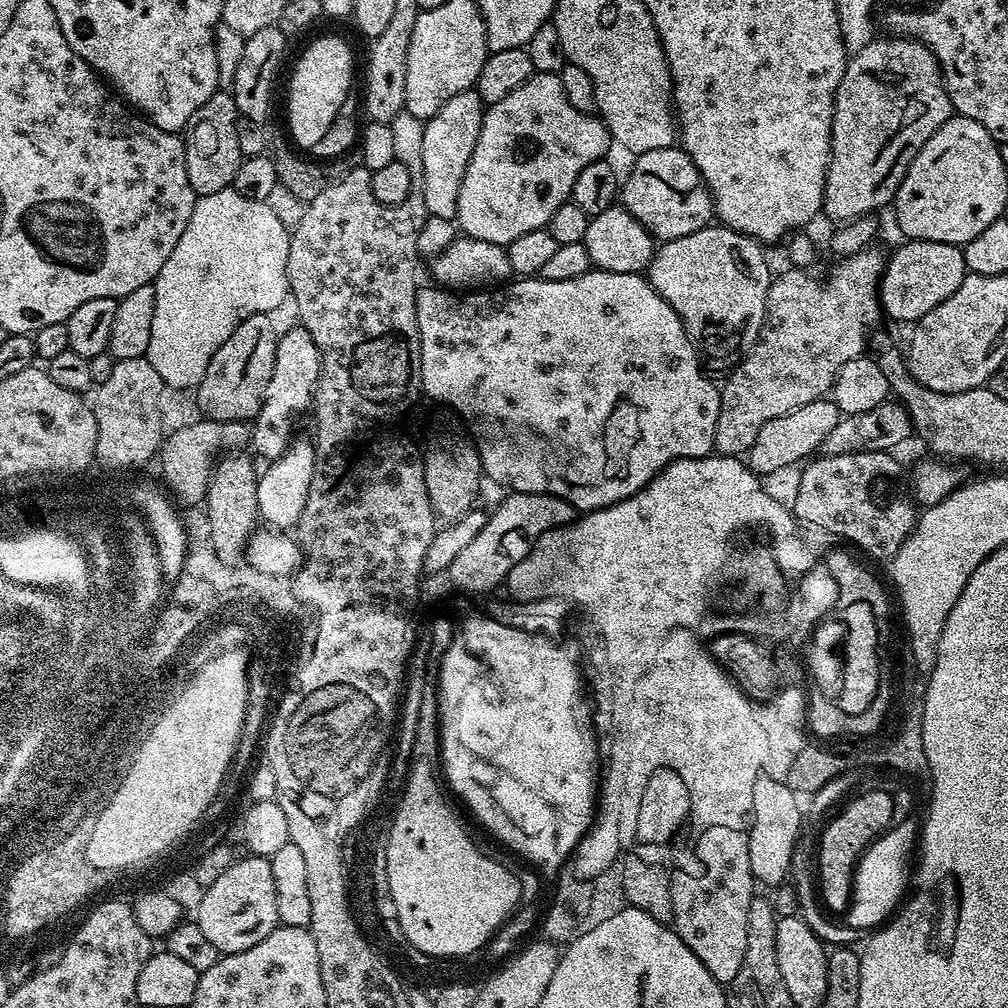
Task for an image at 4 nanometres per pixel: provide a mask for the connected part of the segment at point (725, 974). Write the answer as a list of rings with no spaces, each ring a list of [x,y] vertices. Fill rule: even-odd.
[[[712,828],[699,844],[700,856],[703,857],[704,865],[708,866],[708,872],[701,877],[700,882],[685,882],[677,886],[670,924],[680,935],[682,942],[686,942],[690,950],[694,950],[694,958],[698,958],[702,966],[706,966],[706,970],[721,986],[727,986],[738,974],[742,967],[742,957],[746,954],[746,918],[750,914],[750,902],[754,898],[750,848],[745,847],[742,836],[728,828]],[[726,876],[728,896],[706,896],[706,884],[726,882]]]

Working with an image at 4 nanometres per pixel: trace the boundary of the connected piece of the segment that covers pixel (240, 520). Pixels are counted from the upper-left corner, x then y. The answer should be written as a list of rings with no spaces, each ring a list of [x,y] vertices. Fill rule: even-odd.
[[[228,454],[217,459],[216,469],[208,483],[208,493],[204,495],[202,508],[209,512],[212,524],[216,525],[216,548],[224,560],[234,560],[245,556],[245,544],[251,539],[258,524],[256,511],[256,481],[258,468],[252,465],[253,457],[248,454]]]

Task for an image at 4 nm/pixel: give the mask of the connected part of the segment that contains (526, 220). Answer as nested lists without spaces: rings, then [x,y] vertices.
[[[533,74],[502,102],[487,105],[478,146],[470,154],[470,166],[466,166],[466,178],[458,190],[459,231],[506,246],[529,230],[547,228],[550,214],[569,203],[578,174],[590,162],[609,155],[608,144],[604,121],[570,106],[559,75]]]

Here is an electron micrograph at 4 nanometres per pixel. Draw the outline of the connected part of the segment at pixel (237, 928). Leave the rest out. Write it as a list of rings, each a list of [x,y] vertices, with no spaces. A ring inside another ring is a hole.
[[[245,855],[245,860],[233,859],[230,870],[226,870],[208,888],[196,908],[194,923],[206,934],[206,939],[222,953],[250,950],[266,934],[280,924],[278,898],[274,894],[274,874],[270,870],[270,859],[262,856]]]

